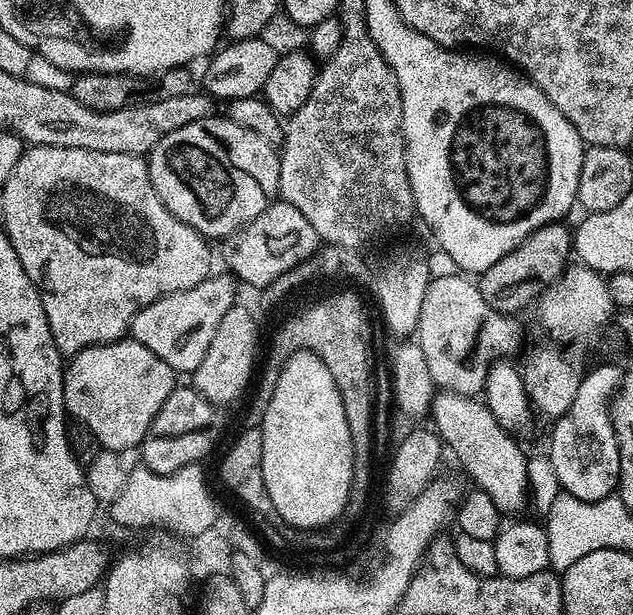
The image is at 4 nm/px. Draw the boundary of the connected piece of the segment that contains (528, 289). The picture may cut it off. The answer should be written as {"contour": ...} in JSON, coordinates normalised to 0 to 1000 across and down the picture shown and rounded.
{"contour":[[[889,359],[867,361],[861,369],[837,379],[821,398],[810,402],[810,408],[804,408],[804,415],[791,415],[791,421],[785,421],[785,428],[779,428],[779,434],[755,446],[754,462],[771,499],[788,509],[814,512],[818,502],[829,501],[833,494],[834,501],[866,463],[872,463],[886,449],[905,418],[905,379],[900,371],[894,372],[893,367]]]}

